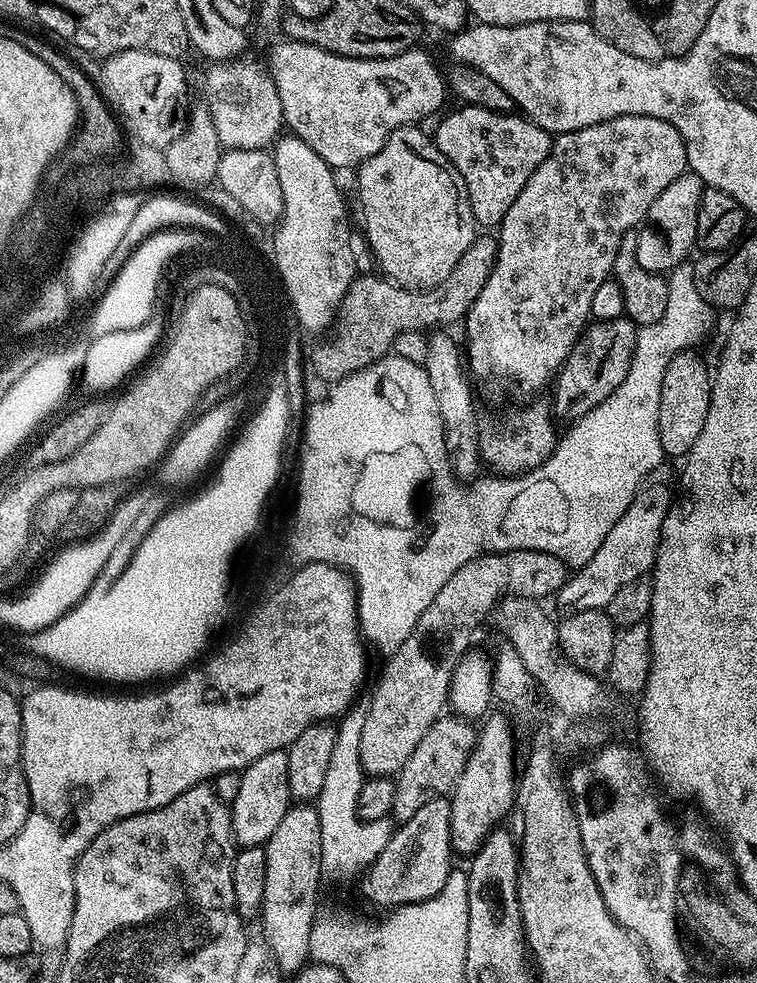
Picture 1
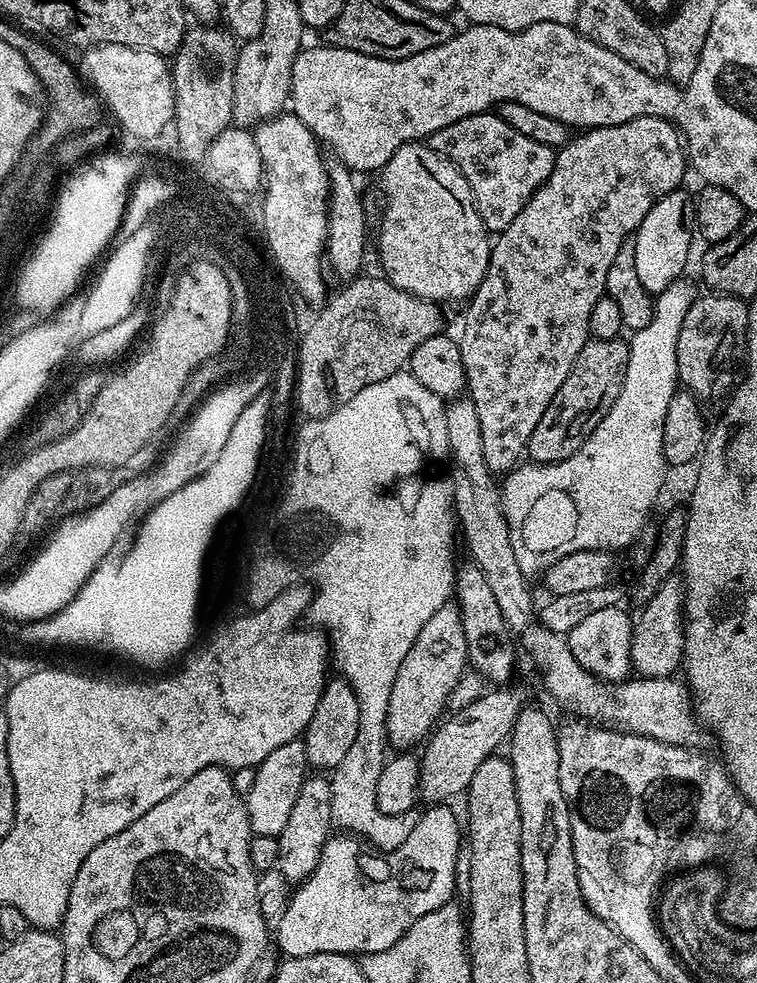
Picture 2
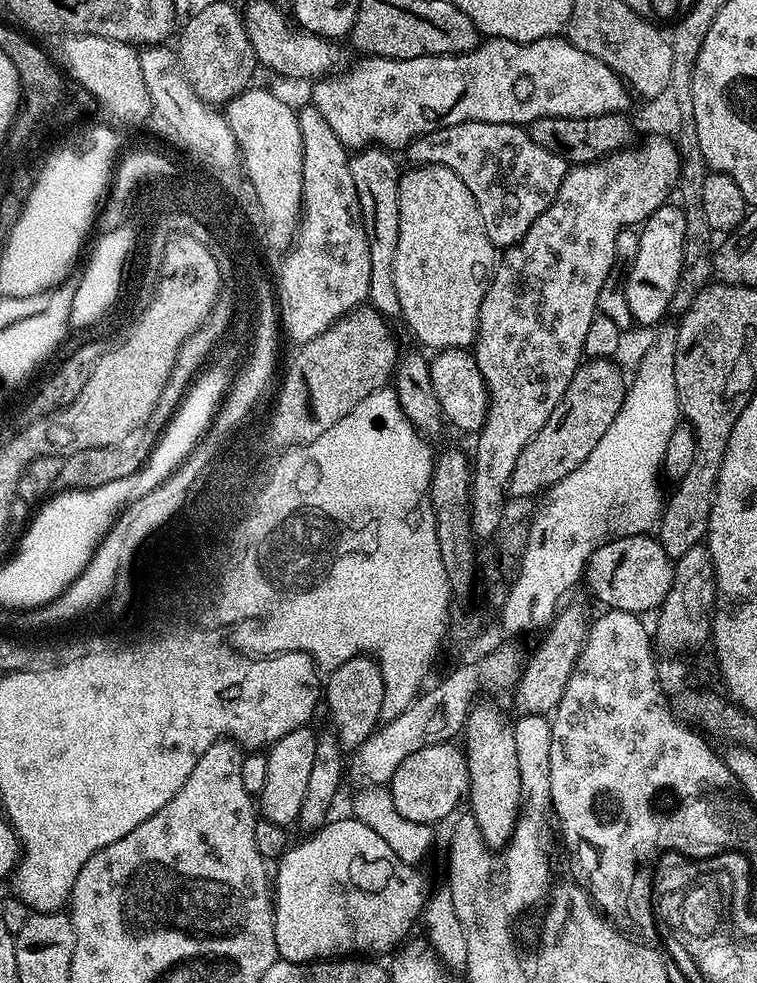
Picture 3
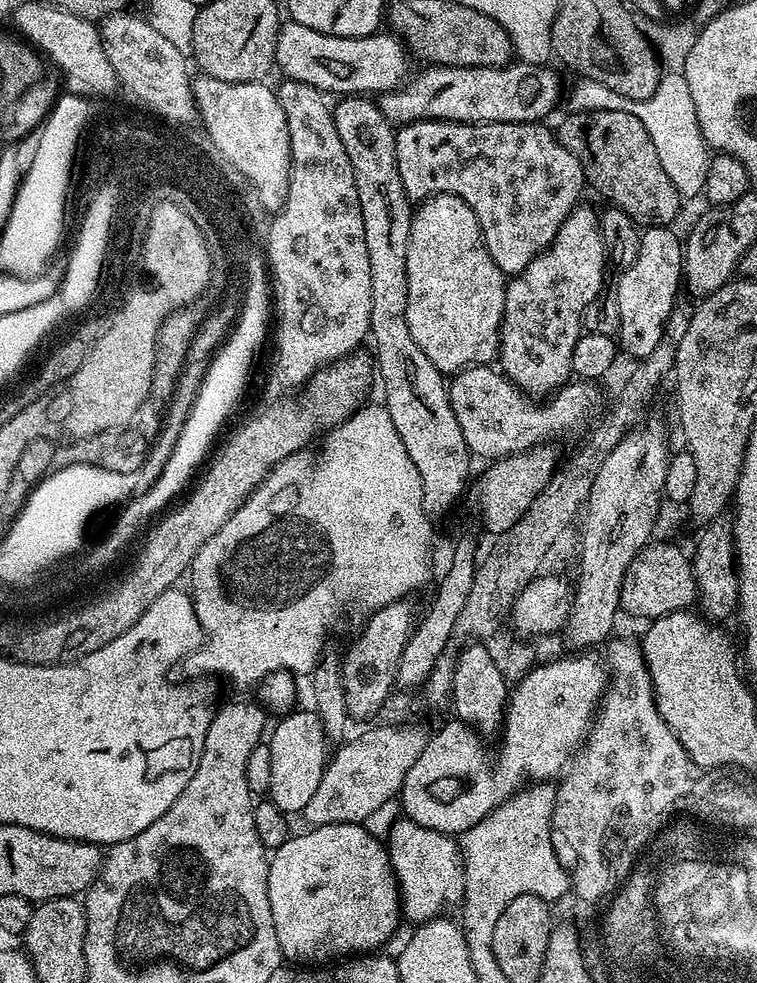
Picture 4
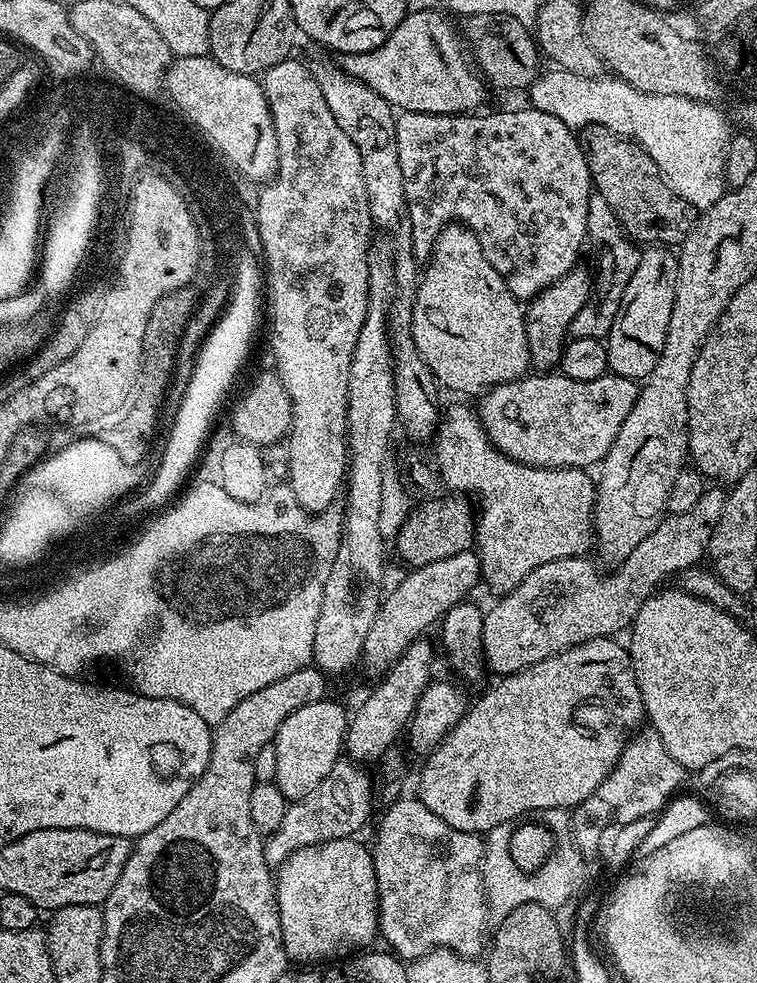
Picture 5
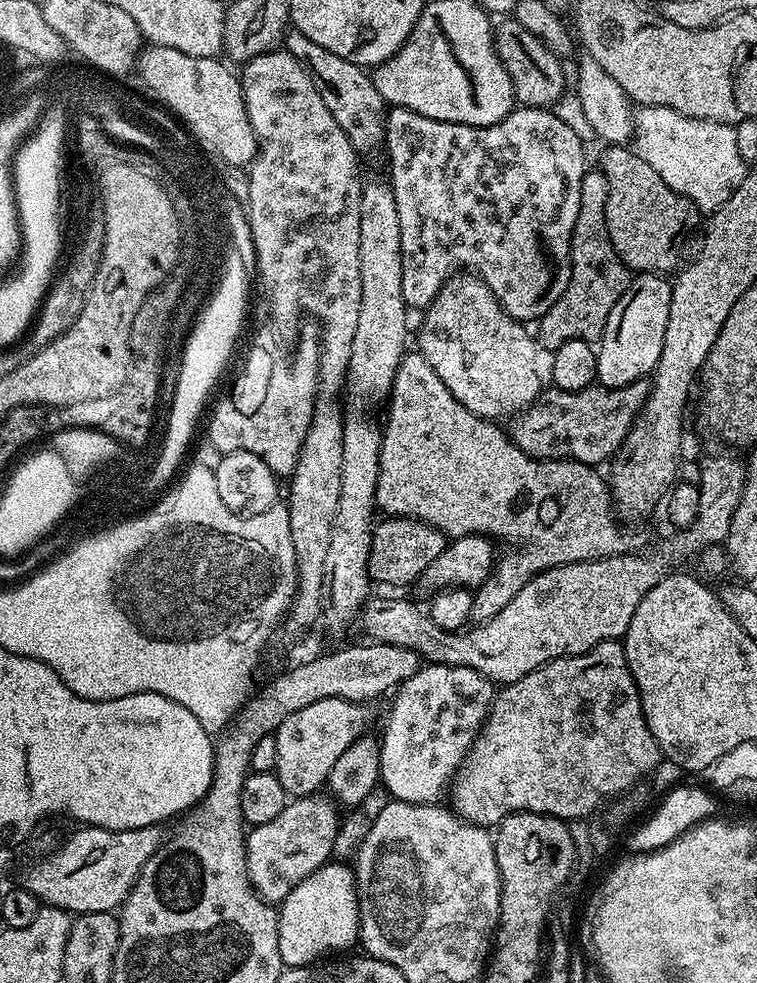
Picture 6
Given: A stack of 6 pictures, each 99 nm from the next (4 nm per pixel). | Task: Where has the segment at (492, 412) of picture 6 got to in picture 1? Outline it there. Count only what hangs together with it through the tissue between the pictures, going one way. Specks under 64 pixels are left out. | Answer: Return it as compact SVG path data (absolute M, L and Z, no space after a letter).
M413 126L394 130L390 138L386 138L386 146L382 146L374 158L359 165L355 173L360 208L364 211L364 228L368 231L368 244L380 263L379 271L400 287L413 290L433 288L450 278L450 272L458 266L458 260L478 235L478 225L462 174L458 174L446 154L438 150L435 139L422 129Z

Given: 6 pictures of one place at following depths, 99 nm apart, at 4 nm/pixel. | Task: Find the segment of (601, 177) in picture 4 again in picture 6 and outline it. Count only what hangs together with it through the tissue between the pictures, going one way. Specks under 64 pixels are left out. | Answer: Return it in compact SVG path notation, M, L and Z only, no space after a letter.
M608 146L603 150L604 157L598 168L606 174L608 187L606 230L618 258L636 274L671 273L681 263L680 247L696 224L698 209L685 196L670 190L670 186L666 186L658 173L631 147Z

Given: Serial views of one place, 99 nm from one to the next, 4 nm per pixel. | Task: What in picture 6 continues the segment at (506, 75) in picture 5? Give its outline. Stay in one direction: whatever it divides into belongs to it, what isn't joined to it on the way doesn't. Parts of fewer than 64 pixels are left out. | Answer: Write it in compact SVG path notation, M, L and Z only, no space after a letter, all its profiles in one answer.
M514 18L508 20L505 24L497 23L494 28L494 39L496 42L496 53L502 62L502 66L506 66L506 74L510 74L510 82L512 89L516 95L516 104L525 108L548 108L555 105L561 96L565 95L564 88L564 68L561 57L555 56L554 53L546 47L538 38L534 38L534 34L530 34L530 30L526 30L526 26L522 26Z

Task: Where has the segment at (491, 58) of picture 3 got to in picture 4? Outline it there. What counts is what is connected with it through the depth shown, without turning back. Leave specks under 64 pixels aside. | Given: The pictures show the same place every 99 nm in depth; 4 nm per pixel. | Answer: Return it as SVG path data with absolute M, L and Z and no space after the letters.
M509 62L502 68L445 68L443 66L428 66L425 67L425 72L415 76L404 86L396 89L393 92L383 93L379 97L378 103L382 114L387 120L391 120L393 125L399 126L402 124L412 124L416 120L453 120L454 122L462 122L463 124L489 124L490 122L530 122L535 124L543 121L544 116L548 116L556 108L556 103L561 103L562 88L560 92L560 76L552 69L552 66L542 64L526 64L523 62Z

